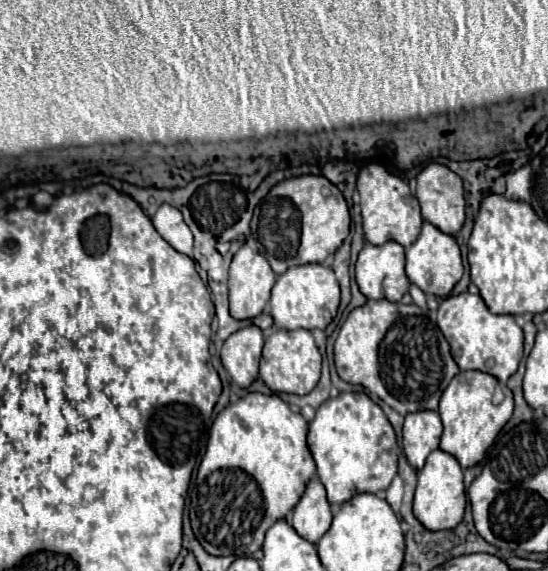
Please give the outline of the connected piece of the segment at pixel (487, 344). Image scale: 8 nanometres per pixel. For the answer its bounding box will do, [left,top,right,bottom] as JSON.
[438,293,524,383]

